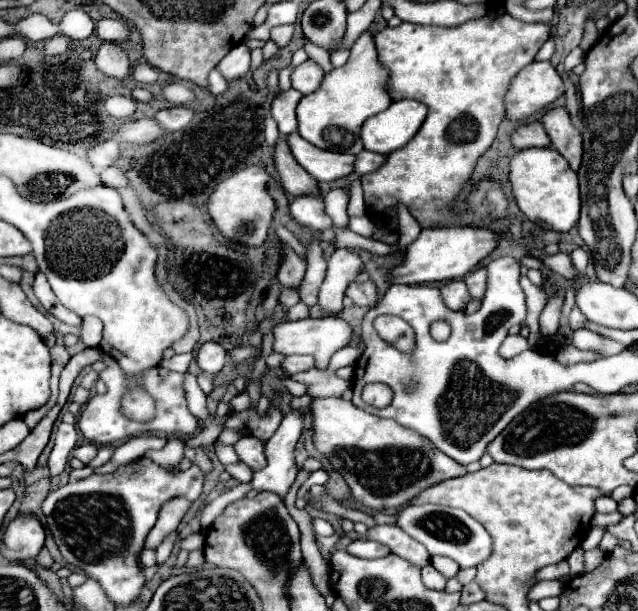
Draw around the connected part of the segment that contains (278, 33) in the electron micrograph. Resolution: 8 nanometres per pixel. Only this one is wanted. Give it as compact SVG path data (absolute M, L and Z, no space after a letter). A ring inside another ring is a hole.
M284 24L284 26L274 27L270 38L278 44L278 48L284 48L284 46L288 46L292 34L294 34L294 24Z

